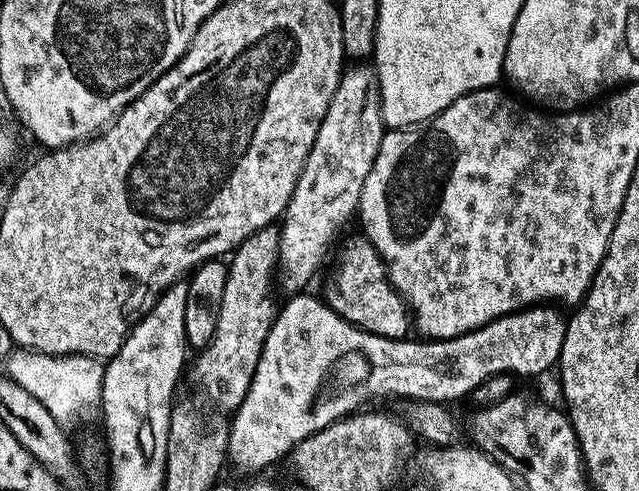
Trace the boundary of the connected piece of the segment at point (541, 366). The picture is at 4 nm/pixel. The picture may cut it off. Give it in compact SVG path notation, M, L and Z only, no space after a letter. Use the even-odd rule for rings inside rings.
M309 292L295 293L288 298L288 302L279 307L275 321L272 322L271 330L263 342L262 355L258 360L258 368L255 369L254 376L251 378L250 388L244 397L242 404L233 413L229 423L228 431L228 453L229 461L240 470L250 472L249 474L261 473L262 469L272 465L278 458L285 459L293 448L302 440L316 432L326 428L329 424L355 413L360 407L363 407L370 398L378 396L394 396L393 398L412 398L422 399L423 402L443 402L453 404L452 402L464 398L472 389L479 387L487 378L493 374L510 374L521 376L520 374L544 374L548 369L555 367L560 361L562 352L562 340L568 331L568 323L565 315L560 315L555 310L557 307L552 304L533 304L527 308L521 308L511 314L504 314L500 318L495 318L493 322L485 322L483 326L476 327L475 330L469 330L467 334L458 334L445 338L432 338L429 340L410 340L411 338L388 338L380 335L374 335L368 330L363 330L352 322L346 321L338 316L328 304L316 297L308 294ZM367 354L374 354L374 361L370 360Z

